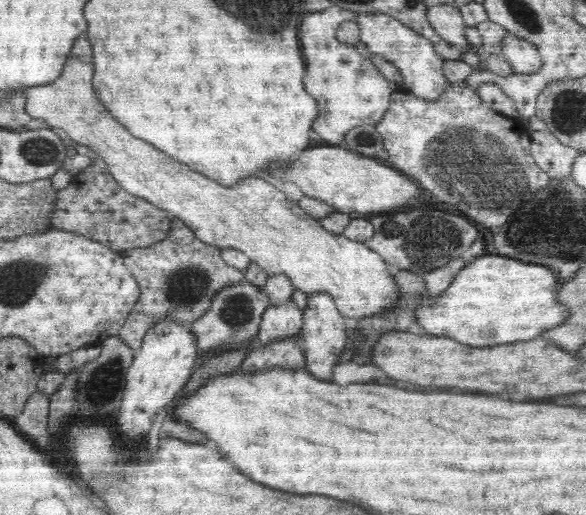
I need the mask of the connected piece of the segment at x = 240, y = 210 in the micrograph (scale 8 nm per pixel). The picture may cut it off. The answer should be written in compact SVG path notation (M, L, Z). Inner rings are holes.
M70 57L62 68L61 75L52 83L24 89L25 112L32 119L44 119L49 128L63 129L71 140L90 147L97 157L106 163L110 174L123 190L146 199L150 204L154 204L154 207L167 211L173 218L181 220L200 241L218 246L222 250L232 248L244 253L250 261L266 270L269 276L288 276L294 288L308 296L313 296L314 293L326 293L348 321L381 314L400 299L400 290L393 278L398 268L391 266L378 253L373 252L366 243L350 241L342 234L326 231L318 220L314 220L294 201L288 200L274 185L258 177L246 177L240 185L232 187L219 185L216 180L189 169L150 142L134 137L128 128L118 123L97 98L97 92L93 89L92 71L94 69L90 63Z

